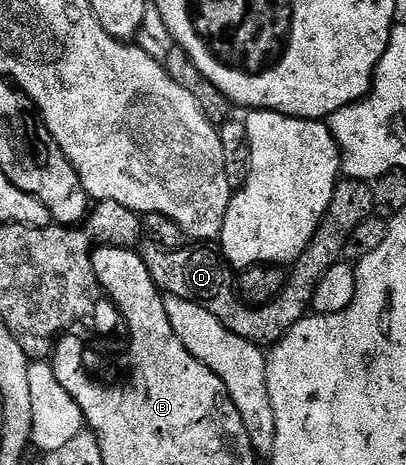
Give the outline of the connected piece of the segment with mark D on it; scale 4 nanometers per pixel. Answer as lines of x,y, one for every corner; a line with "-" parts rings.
355,179
355,185
338,182
337,187
339,193
333,193
335,201
331,201
325,218
313,234
313,240
296,263
292,264
284,287
271,303
246,303
235,286
235,275
229,264
214,248
213,252
209,245
189,245
179,251
164,251
145,245
139,251
141,260
143,265
147,265
147,273
151,273
158,291
166,296
174,295
186,299
207,309
211,317
219,320
231,333
257,344
262,349
268,348
279,342
298,321
306,318
307,312
312,308
313,294
319,281
331,268
342,262
351,225
355,225
359,217
368,219
373,215
372,186
363,189
363,185
359,185
359,179

